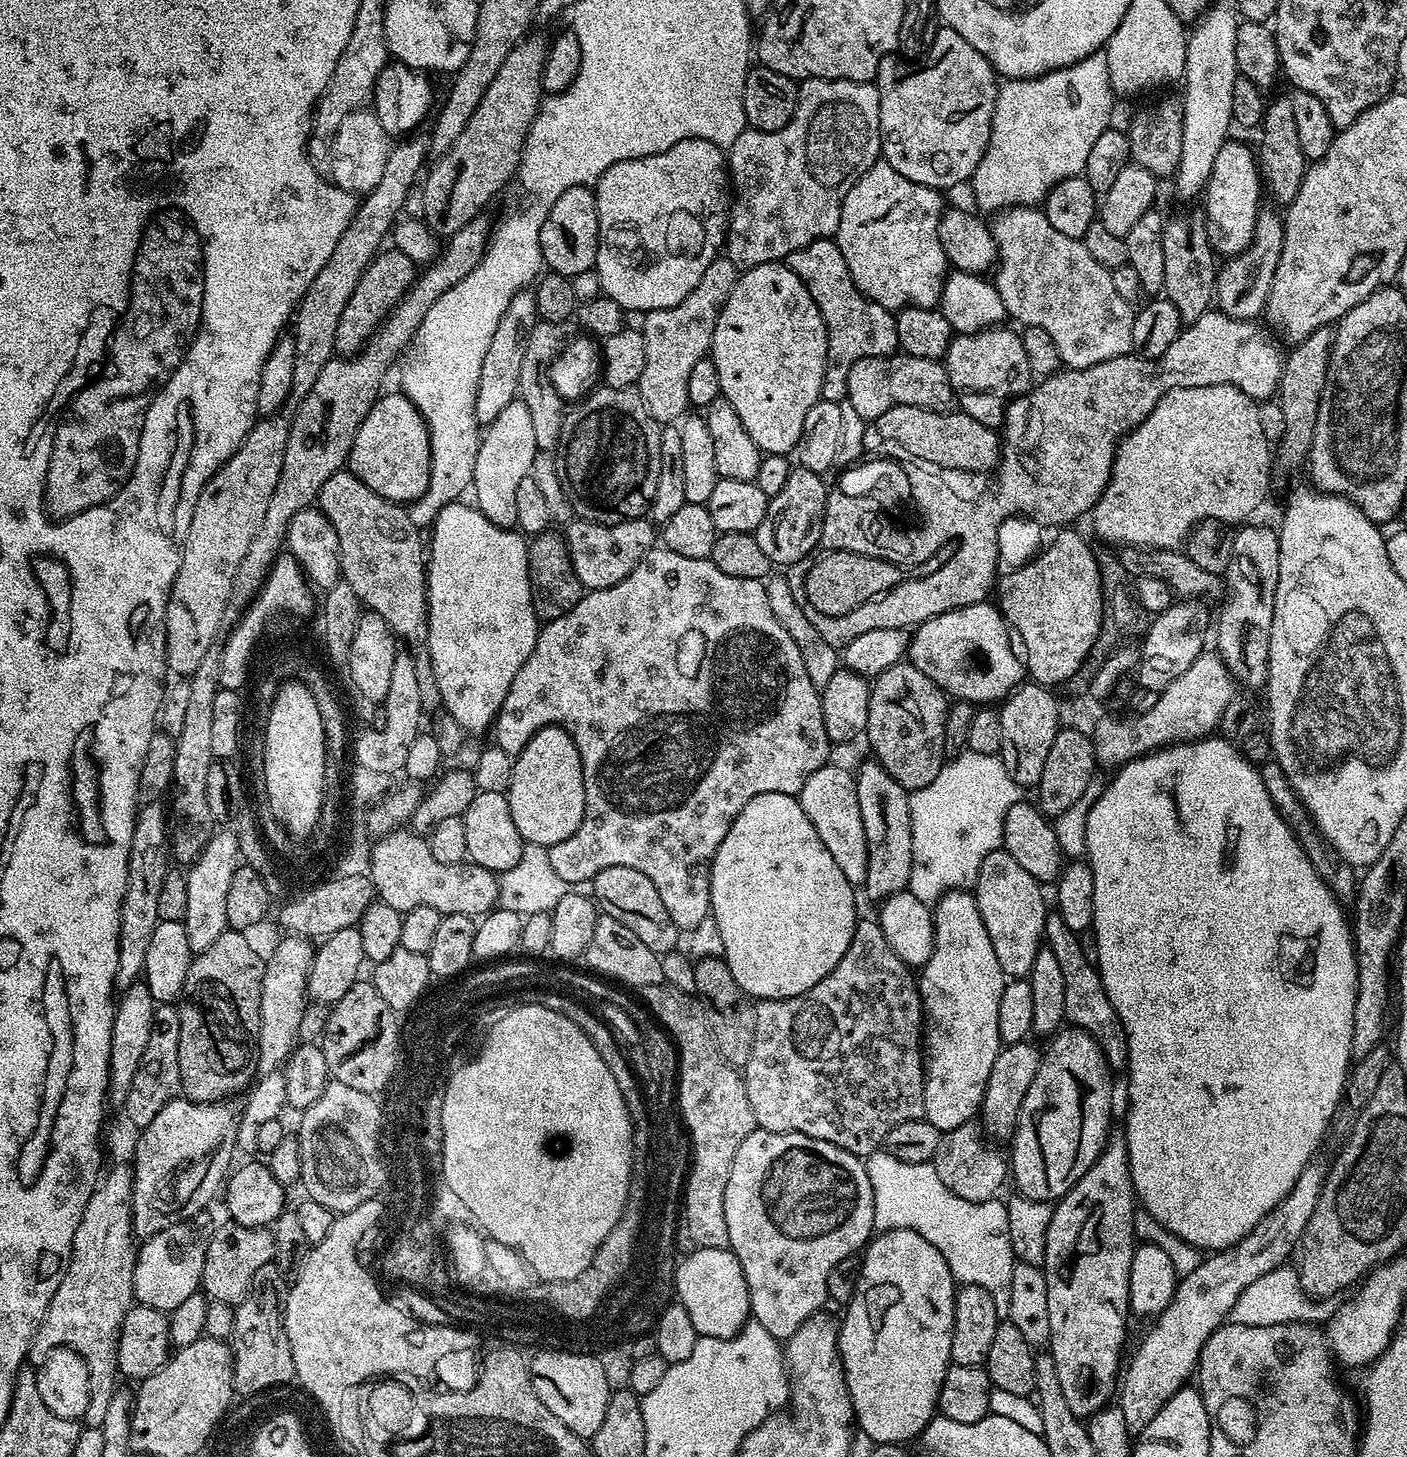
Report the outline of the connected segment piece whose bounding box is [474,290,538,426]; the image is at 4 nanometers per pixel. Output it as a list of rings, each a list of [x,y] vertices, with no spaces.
[[[525,290],[514,294],[510,306],[506,306],[506,314],[502,314],[502,322],[498,322],[498,327],[494,330],[494,338],[490,338],[490,350],[486,350],[486,358],[482,358],[482,374],[478,374],[478,394],[474,398],[477,425],[492,424],[501,410],[506,410],[510,402],[518,399],[518,374],[522,374],[522,354],[526,354],[530,330],[534,330],[536,323],[538,317],[535,291]]]

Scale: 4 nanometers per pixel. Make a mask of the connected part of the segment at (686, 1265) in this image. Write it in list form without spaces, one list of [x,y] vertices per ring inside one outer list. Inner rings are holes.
[[[696,1248],[692,1253],[675,1265],[675,1295],[678,1303],[690,1314],[690,1322],[694,1322],[697,1337],[730,1338],[737,1336],[750,1319],[752,1307],[750,1294],[746,1286],[746,1274],[742,1274],[742,1266],[732,1249],[726,1248]]]

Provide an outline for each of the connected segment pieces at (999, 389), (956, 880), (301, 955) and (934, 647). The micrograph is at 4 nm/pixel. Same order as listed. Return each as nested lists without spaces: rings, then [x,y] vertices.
[[[1015,327],[983,328],[981,332],[966,332],[953,335],[943,365],[948,372],[952,388],[961,401],[978,402],[984,398],[1001,404],[1013,396],[1023,396],[1033,387],[1034,377],[1026,349],[1022,347],[1020,332]]]
[[[963,751],[958,756],[951,757],[945,763],[944,769],[938,774],[938,778],[934,778],[934,782],[930,782],[930,786],[922,786],[915,789],[909,795],[908,805],[910,806],[910,830],[912,831],[912,869],[910,870],[910,882],[907,891],[914,894],[914,898],[918,898],[922,903],[932,906],[936,901],[944,895],[945,892],[954,892],[957,890],[968,890],[973,887],[978,878],[978,870],[982,866],[982,862],[986,858],[986,854],[997,851],[1003,845],[1003,820],[1004,815],[1010,810],[1010,806],[1022,800],[1022,789],[1019,784],[1014,782],[1014,778],[1010,778],[1010,774],[1006,770],[1006,766],[1000,761],[999,755],[991,756],[990,754],[974,754],[970,751]]]
[[[291,934],[276,944],[272,957],[267,957],[260,995],[260,1033],[256,1043],[256,1071],[260,1076],[281,1071],[292,1055],[301,1035],[304,1009],[309,1007],[308,975],[314,955],[311,939]]]
[[[981,602],[965,608],[951,608],[949,612],[923,620],[911,633],[907,659],[953,701],[969,700],[973,706],[992,706],[1009,696],[1026,676],[1026,665],[1014,644],[1012,649],[1008,636],[1010,637],[1009,625],[995,603]]]

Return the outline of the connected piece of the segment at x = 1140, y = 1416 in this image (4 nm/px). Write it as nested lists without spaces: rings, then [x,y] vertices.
[[[1327,1163],[1306,1165],[1290,1194],[1286,1194],[1286,1198],[1282,1198],[1282,1202],[1278,1202],[1278,1206],[1274,1206],[1274,1210],[1270,1210],[1266,1218],[1262,1218],[1262,1222],[1258,1222],[1254,1230],[1246,1234],[1246,1238],[1234,1246],[1211,1253],[1201,1259],[1198,1270],[1190,1270],[1188,1276],[1179,1277],[1171,1302],[1155,1317],[1156,1325],[1145,1334],[1132,1361],[1129,1364],[1127,1361],[1123,1369],[1118,1384],[1118,1406],[1126,1417],[1128,1430],[1139,1434],[1150,1426],[1154,1414],[1158,1414],[1158,1410],[1170,1402],[1179,1388],[1191,1381],[1188,1380],[1191,1376],[1193,1379],[1210,1334],[1214,1334],[1214,1330],[1218,1330],[1231,1317],[1234,1302],[1238,1302],[1246,1286],[1258,1282],[1258,1278],[1270,1274],[1270,1270],[1281,1267],[1287,1261],[1284,1259],[1292,1251],[1297,1251],[1304,1239],[1306,1222],[1310,1222],[1310,1214],[1314,1214],[1314,1206],[1318,1206],[1318,1198],[1329,1171]]]

